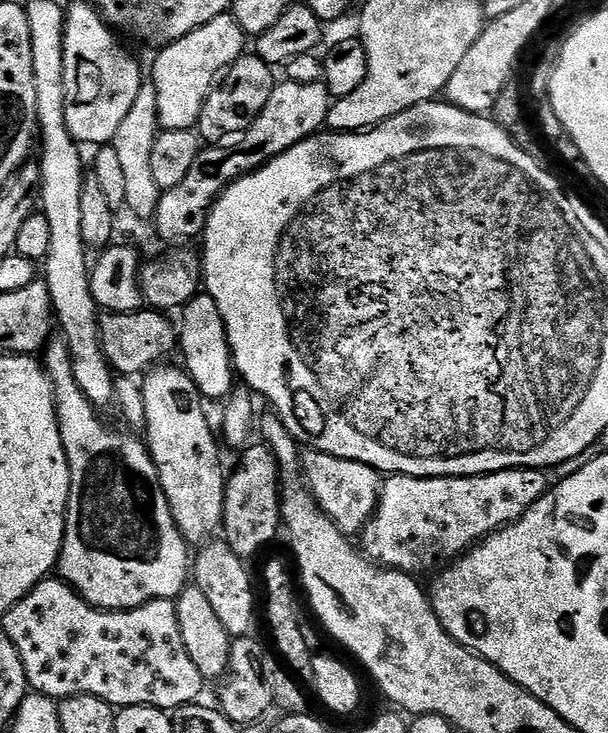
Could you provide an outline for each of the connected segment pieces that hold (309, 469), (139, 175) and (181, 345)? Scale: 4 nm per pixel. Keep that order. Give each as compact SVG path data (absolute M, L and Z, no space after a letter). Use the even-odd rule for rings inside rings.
M315 450L309 451L303 457L302 471L308 487L312 489L312 497L338 526L338 530L342 530L349 538L355 537L355 532L356 535L363 533L368 519L376 512L376 504L380 501L381 473L357 460L334 458L330 454Z
M150 82L141 83L138 95L134 98L134 106L130 106L126 118L122 118L122 126L118 126L118 134L114 134L110 145L114 150L118 150L118 159L124 171L126 181L124 208L132 211L140 220L151 221L158 210L161 190L158 182L154 182L154 173L150 171L150 150L154 150L156 135L161 130L158 122L156 87Z
M197 294L191 302L179 309L178 316L178 356L184 359L184 371L196 384L196 389L205 401L227 401L234 388L234 365L226 326L222 322L222 313L218 311L218 302L214 302L214 298L207 294Z

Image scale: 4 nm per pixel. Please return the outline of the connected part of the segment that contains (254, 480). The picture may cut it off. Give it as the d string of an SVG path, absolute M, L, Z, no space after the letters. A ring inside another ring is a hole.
M257 442L253 448L251 446L243 449L244 457L240 460L240 465L227 477L224 486L224 523L222 525L223 539L241 558L249 558L255 552L260 552L282 528L282 517L280 515L280 502L282 499L282 485L280 482L280 467L276 464L274 454L268 449L268 445Z

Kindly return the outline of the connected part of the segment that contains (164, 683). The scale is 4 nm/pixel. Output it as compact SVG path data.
M45 578L2 617L2 630L14 642L18 658L22 658L29 689L57 701L79 694L102 698L117 710L139 704L175 710L199 701L200 691L206 687L204 676L190 662L190 654L186 654L186 645L182 643L175 600L151 600L137 608L109 612L87 604L63 580Z

